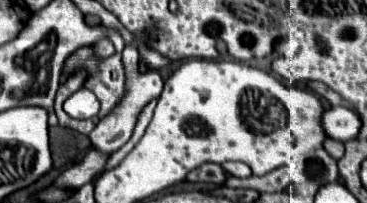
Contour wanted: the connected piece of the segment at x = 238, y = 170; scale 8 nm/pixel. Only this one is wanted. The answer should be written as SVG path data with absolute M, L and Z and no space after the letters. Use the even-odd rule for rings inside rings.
M234 161L224 163L224 169L226 169L230 175L234 175L234 177L250 177L250 175L252 175L252 173L250 173L250 169L248 169L248 165L234 163Z

